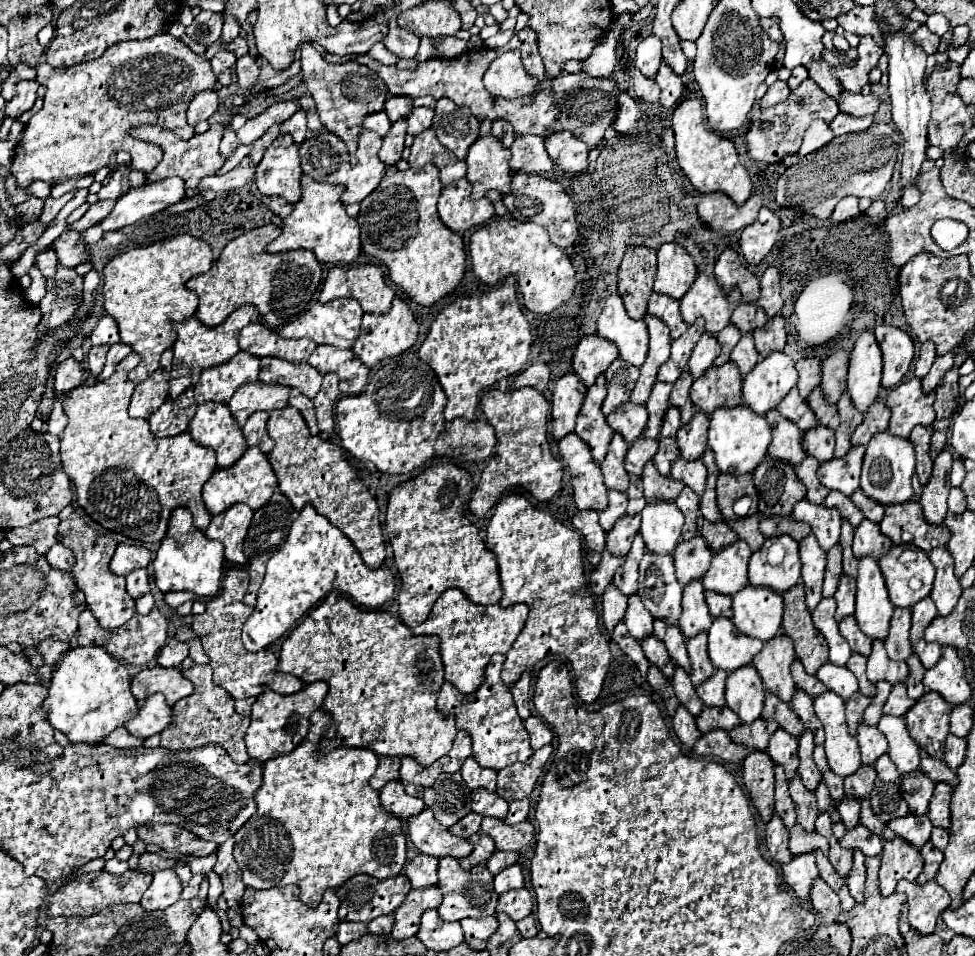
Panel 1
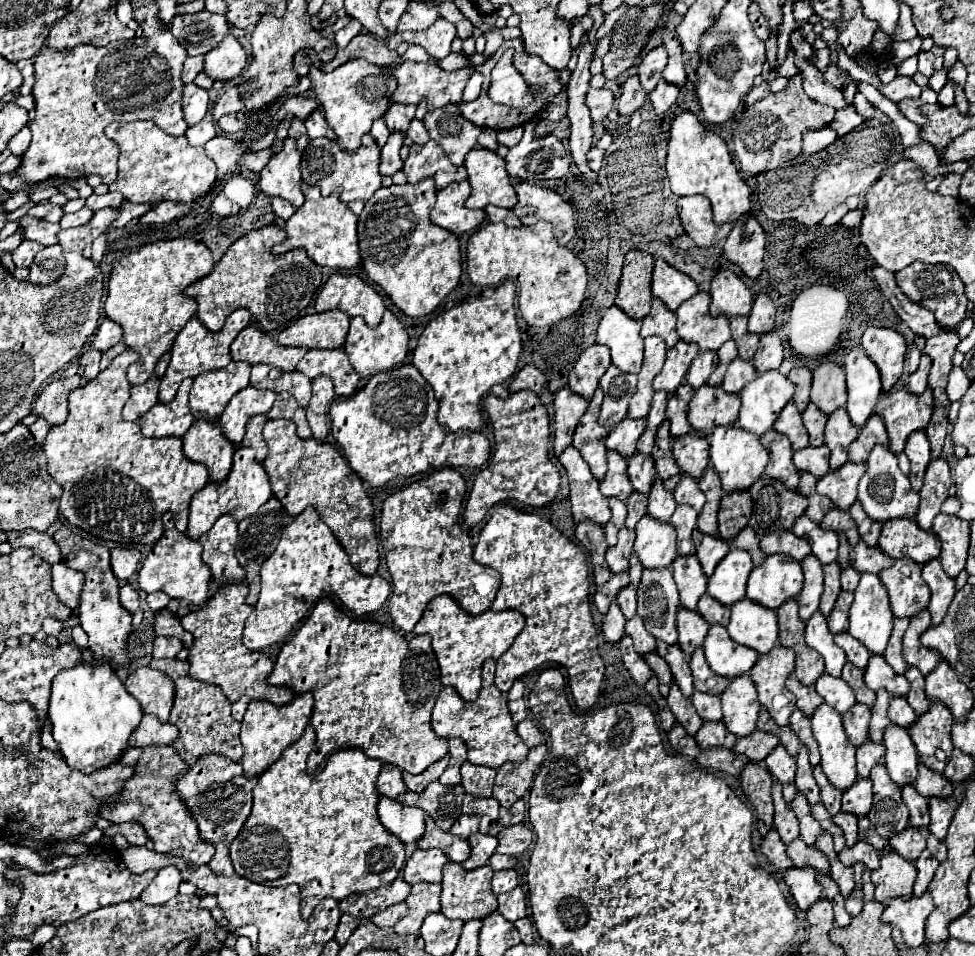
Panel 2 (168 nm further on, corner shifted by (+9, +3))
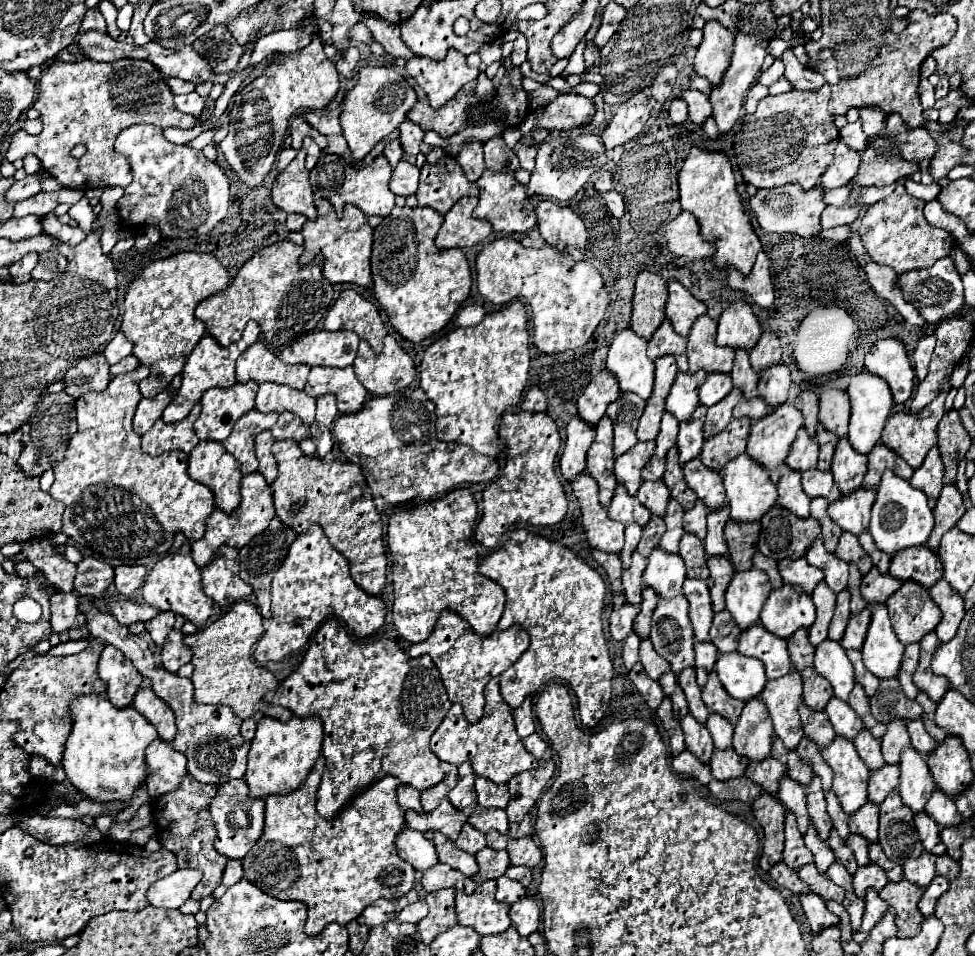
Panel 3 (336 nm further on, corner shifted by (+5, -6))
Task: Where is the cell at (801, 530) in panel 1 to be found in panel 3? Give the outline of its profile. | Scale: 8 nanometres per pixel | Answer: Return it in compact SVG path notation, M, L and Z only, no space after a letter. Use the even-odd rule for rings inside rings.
M803 557L797 561L785 559L779 563L779 573L783 577L785 583L793 583L797 587L801 587L807 595L813 593L813 589L817 587L819 581L823 581L821 571L817 571L817 567L809 565Z

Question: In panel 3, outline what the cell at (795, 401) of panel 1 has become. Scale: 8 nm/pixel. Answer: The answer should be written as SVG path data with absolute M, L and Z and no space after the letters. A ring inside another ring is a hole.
M801 429L797 435L797 443L793 443L793 453L789 453L785 463L793 471L809 471L817 467L817 455L819 455L817 441L811 439L805 429Z

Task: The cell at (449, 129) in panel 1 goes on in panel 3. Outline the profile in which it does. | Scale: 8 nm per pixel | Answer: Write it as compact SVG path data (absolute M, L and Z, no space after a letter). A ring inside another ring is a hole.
M473 141L473 143L463 145L461 153L459 153L455 159L461 163L461 167L463 167L467 179L473 181L473 183L475 183L475 181L481 177L481 173L487 169L487 167L485 167L485 161L483 161L483 143L479 143L479 141Z

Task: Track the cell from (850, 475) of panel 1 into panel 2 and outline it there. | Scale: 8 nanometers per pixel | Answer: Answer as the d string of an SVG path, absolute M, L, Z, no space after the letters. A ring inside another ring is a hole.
M845 462L845 466L827 472L817 480L817 490L825 494L835 506L841 510L849 510L849 506L857 498L857 482L865 472L865 464Z

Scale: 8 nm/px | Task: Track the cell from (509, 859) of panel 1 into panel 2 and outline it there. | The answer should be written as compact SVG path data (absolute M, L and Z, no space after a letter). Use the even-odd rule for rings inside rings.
M493 854L491 860L489 860L489 866L493 870L501 870L501 868L515 868L517 864L517 858L515 856L503 856L503 854Z

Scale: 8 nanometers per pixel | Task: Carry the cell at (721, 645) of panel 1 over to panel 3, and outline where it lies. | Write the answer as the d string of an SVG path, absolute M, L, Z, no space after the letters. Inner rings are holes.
M741 653L719 655L715 667L725 691L743 703L755 699L765 689L765 669L757 659L745 659Z

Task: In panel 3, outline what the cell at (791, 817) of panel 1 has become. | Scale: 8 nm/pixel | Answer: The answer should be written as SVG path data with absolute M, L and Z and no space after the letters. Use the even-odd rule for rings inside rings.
M787 813L785 819L785 851L783 851L783 863L797 871L803 865L813 863L813 855L811 851L805 847L801 833L797 831L797 823L793 819L793 813Z

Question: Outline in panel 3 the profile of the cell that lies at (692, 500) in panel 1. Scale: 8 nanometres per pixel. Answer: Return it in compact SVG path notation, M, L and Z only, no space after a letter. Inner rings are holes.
M685 533L679 547L681 547L681 557L685 561L689 579L703 579L705 581L709 577L709 569L707 569L707 555L705 555L703 543L695 535Z

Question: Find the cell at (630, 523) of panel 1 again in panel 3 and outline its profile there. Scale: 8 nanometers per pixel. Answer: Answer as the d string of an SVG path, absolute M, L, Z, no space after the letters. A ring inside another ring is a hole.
M637 551L633 553L631 567L623 571L623 587L625 597L631 605L641 605L641 589L643 589L643 571L647 567L647 559L641 557Z

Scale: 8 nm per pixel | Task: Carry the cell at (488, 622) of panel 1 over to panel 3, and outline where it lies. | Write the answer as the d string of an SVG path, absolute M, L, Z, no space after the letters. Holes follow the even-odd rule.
M443 611L431 637L423 643L411 645L409 655L411 657L429 655L441 673L449 699L453 703L463 705L469 723L477 723L483 715L485 685L489 683L491 677L497 677L507 667L511 667L521 657L521 653L527 651L527 647L529 647L529 633L525 633L523 627L511 627L509 631L495 631L489 637L479 637L467 627L465 619L461 619L457 613Z

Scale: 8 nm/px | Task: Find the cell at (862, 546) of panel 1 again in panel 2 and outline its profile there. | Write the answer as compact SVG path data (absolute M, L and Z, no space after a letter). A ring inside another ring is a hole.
M859 540L857 546L851 550L849 562L859 572L871 572L871 574L879 574L879 570L893 566L893 558L881 552L879 546L867 546L865 540Z

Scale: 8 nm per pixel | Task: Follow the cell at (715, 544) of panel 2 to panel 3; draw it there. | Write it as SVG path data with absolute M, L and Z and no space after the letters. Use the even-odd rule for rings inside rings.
M719 557L719 559L709 559L709 579L707 579L707 585L711 589L711 599L713 599L713 611L719 613L725 609L725 591L727 591L727 585L731 583L733 579L733 565L729 563L727 557Z

